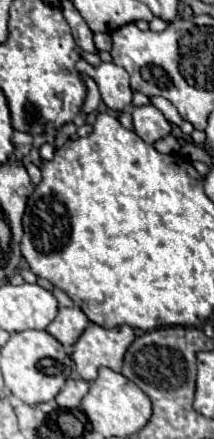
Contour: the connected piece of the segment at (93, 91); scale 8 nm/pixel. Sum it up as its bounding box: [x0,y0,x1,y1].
[80,76,101,122]

